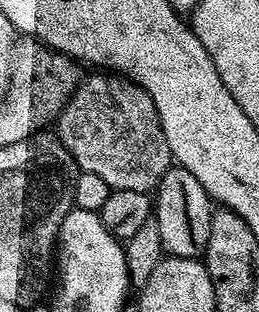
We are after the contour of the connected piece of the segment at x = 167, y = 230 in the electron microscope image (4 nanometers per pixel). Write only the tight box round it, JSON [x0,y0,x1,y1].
[154,165,213,259]

